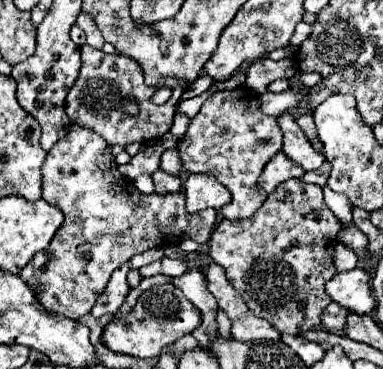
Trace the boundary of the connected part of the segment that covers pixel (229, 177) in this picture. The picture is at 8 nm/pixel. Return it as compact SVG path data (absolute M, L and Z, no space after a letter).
M239 87L233 91L215 91L203 103L199 113L189 119L187 133L179 139L177 149L181 153L183 167L189 173L209 173L229 189L233 201L221 209L225 219L249 219L267 197L257 179L271 157L281 151L281 141L283 133L277 117L261 113L257 95L245 87Z

